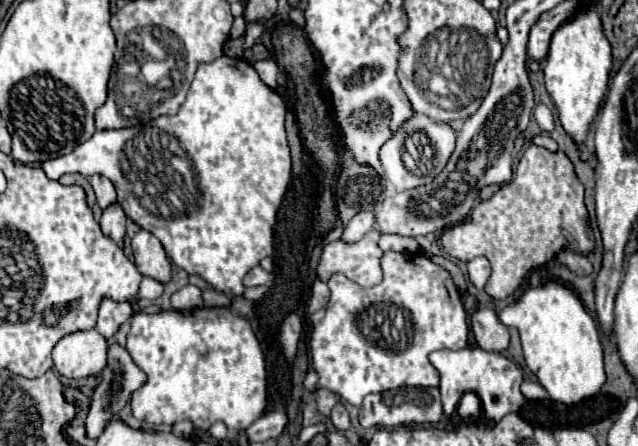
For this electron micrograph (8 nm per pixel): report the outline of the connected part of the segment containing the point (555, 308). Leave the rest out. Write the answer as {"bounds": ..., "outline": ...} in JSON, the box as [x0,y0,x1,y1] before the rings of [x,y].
{"bounds":[498,280,606,406],"outline":[[[554,280],[540,288],[526,288],[522,298],[514,302],[514,306],[504,308],[498,318],[502,324],[520,330],[526,366],[554,402],[570,406],[600,392],[606,382],[600,332],[570,288]]]}

